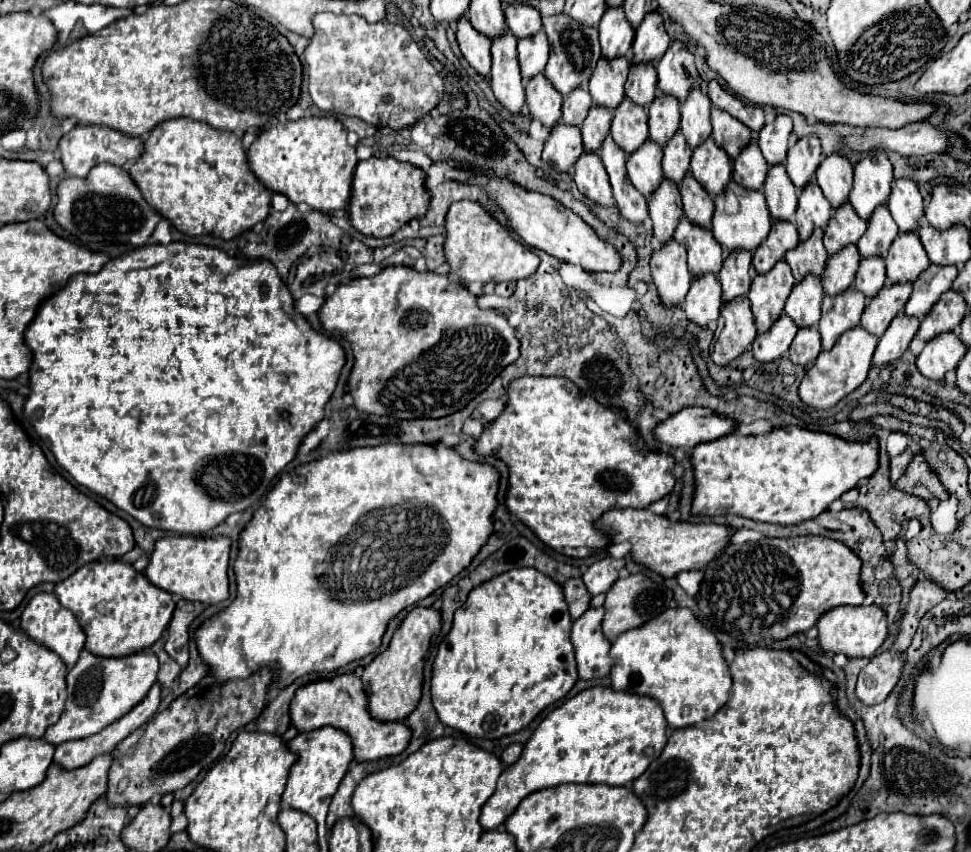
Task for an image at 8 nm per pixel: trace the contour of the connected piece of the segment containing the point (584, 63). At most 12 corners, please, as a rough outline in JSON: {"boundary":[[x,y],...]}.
{"boundary":[[563,14],[543,18],[551,44],[545,76],[567,96],[587,86],[597,30]]}

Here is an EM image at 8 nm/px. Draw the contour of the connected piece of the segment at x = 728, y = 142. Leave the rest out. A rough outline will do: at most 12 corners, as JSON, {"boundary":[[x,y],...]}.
{"boundary":[[711,108],[711,138],[735,160],[751,130]]}

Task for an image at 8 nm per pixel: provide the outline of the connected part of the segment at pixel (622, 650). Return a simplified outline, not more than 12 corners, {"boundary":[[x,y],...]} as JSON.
{"boundary":[[669,608],[613,642],[611,688],[671,728],[729,700],[717,638]]}

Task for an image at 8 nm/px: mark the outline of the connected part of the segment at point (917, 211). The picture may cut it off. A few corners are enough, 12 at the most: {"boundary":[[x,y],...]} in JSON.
{"boundary":[[913,180],[893,182],[887,202],[899,232],[917,232],[923,198]]}

